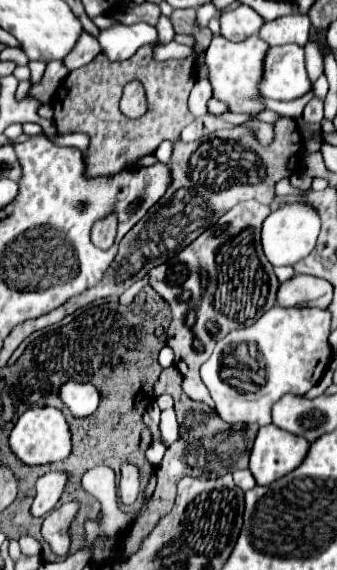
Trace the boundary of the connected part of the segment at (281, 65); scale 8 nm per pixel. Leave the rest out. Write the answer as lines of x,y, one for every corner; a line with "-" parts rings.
299,45
267,49
259,91
263,97
277,101
291,101
311,91
311,81
305,71
305,55

